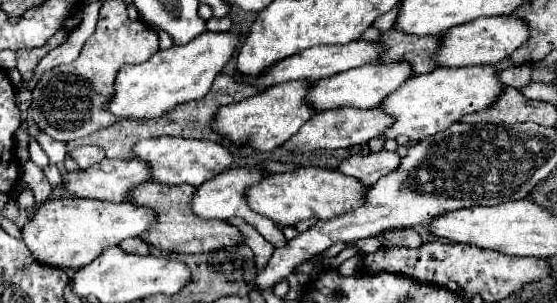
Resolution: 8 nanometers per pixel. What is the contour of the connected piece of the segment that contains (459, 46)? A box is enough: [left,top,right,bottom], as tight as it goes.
[435,16,529,68]

